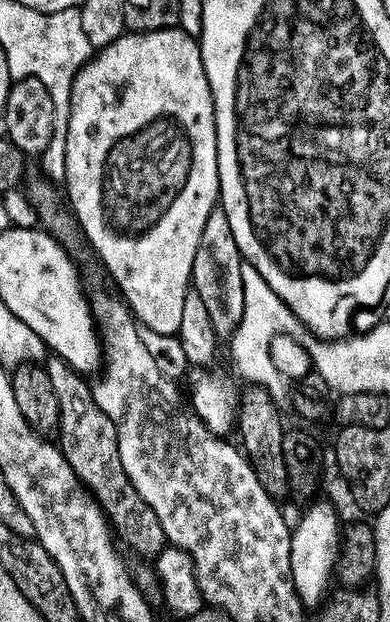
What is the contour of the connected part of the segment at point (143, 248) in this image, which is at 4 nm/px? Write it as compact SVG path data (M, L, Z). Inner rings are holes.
M155 30L145 34L125 32L114 39L109 46L97 49L86 65L76 73L72 85L72 103L68 131L66 132L65 174L62 186L68 189L68 202L72 205L71 217L80 225L86 241L92 245L94 253L100 257L103 269L116 284L117 290L128 304L139 325L152 328L154 332L179 335L182 324L182 303L190 292L194 252L198 252L198 240L202 240L202 228L206 216L217 209L220 197L220 177L218 176L218 148L216 147L216 117L210 84L206 80L206 68L202 64L200 44L185 30Z

